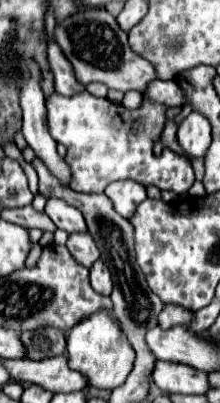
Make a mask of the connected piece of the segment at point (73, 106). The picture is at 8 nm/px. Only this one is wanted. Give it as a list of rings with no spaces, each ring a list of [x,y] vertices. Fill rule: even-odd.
[[[82,91],[82,93],[72,95],[72,97],[64,97],[64,95],[54,93],[52,97],[46,99],[46,107],[48,107],[50,135],[68,149],[66,163],[72,169],[72,189],[74,191],[80,191],[80,193],[104,193],[104,189],[112,181],[122,181],[122,179],[138,181],[144,187],[156,185],[160,191],[174,191],[178,195],[188,193],[188,189],[192,187],[194,171],[192,171],[192,165],[190,165],[188,159],[180,157],[178,153],[170,151],[170,149],[164,149],[164,155],[160,155],[160,157],[156,157],[154,151],[152,151],[154,143],[158,143],[160,137],[162,137],[168,105],[156,103],[156,101],[150,101],[148,97],[144,97],[142,105],[138,109],[130,111],[124,105],[112,103],[110,99],[92,97],[88,91]]]

